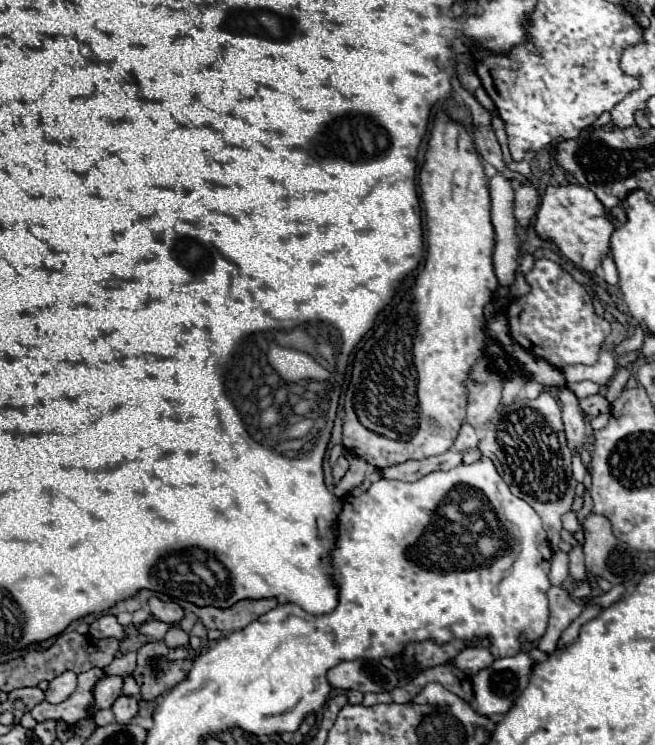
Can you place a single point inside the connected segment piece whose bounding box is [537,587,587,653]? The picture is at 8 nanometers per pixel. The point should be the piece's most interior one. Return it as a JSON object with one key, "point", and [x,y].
{"point":[562,609]}

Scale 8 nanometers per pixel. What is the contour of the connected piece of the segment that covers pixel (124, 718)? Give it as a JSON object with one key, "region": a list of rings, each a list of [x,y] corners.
{"region":[[[121,695],[115,705],[111,707],[113,713],[115,713],[115,719],[119,723],[131,723],[135,717],[137,717],[137,711],[139,711],[139,699],[137,697],[125,697]]]}

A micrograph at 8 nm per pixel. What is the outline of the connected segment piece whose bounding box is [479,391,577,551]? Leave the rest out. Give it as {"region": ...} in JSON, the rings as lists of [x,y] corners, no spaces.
{"region":[[[543,391],[535,401],[519,399],[515,405],[503,407],[485,429],[487,435],[479,443],[481,453],[495,461],[497,473],[509,485],[511,493],[525,499],[537,511],[553,551],[559,551],[561,517],[571,509],[577,481],[571,473],[571,451],[565,441],[557,401],[549,391]]]}

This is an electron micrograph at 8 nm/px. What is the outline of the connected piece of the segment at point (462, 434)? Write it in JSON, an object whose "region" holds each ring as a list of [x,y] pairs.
{"region":[[[463,423],[461,431],[459,431],[459,437],[455,441],[455,451],[473,451],[477,447],[479,439],[475,435],[475,429],[469,425],[469,423]]]}

